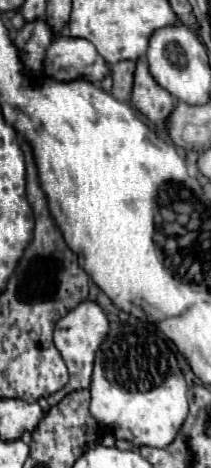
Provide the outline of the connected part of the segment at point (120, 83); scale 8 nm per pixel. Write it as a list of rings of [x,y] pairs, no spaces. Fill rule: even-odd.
[[[119,61],[117,65],[113,65],[113,69],[111,69],[111,77],[113,77],[111,95],[113,95],[115,99],[125,101],[125,103],[131,101],[133,71],[135,71],[135,63],[133,63],[133,61]]]

